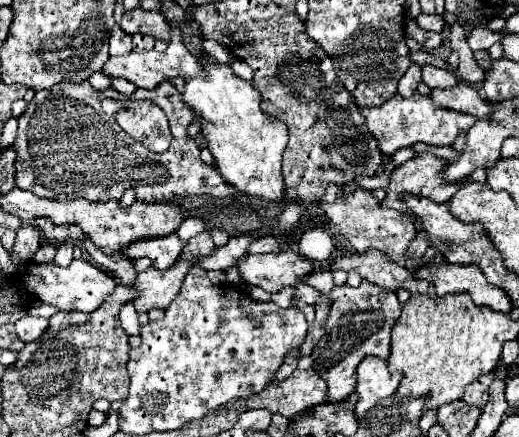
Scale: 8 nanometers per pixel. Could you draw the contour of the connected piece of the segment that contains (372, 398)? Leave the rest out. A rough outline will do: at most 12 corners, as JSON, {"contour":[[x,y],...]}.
{"contour":[[366,356],[358,366],[356,416],[396,392],[400,372]]}

